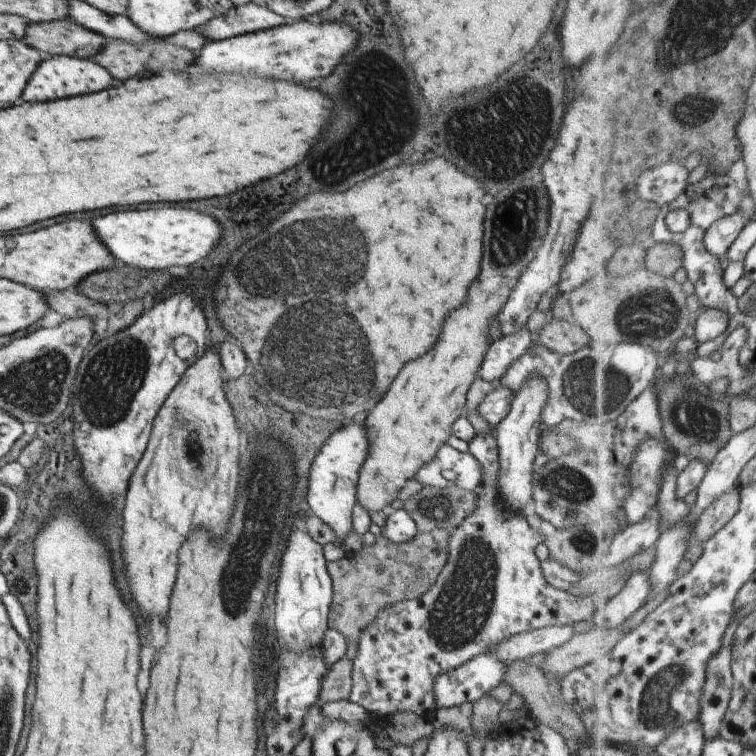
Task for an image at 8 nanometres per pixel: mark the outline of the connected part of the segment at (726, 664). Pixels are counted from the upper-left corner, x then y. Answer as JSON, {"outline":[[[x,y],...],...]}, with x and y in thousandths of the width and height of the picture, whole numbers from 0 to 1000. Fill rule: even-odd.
{"outline":[[[979,823],[966,827],[958,840],[958,852],[950,865],[937,877],[935,898],[930,907],[927,923],[927,950],[938,979],[952,975],[952,964],[963,942],[972,911],[972,889],[970,888],[970,851]]]}

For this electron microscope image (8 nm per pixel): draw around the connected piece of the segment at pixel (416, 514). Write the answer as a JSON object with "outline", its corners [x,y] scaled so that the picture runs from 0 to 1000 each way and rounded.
{"outline":[[[558,644],[558,648],[533,664],[533,673],[548,688],[553,704],[574,700],[597,702],[627,673],[631,653],[624,649],[597,644],[581,647]]]}

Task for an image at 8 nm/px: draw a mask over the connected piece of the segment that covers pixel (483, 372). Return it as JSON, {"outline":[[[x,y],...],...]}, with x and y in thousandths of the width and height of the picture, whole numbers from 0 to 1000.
{"outline":[[[697,434],[653,450],[634,487],[632,500],[656,509],[672,485],[698,463],[701,454],[701,438]]]}

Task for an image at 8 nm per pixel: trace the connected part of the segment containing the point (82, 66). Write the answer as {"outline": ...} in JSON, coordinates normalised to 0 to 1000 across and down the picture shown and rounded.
{"outline":[[[93,73],[62,74],[49,87],[45,98],[32,116],[29,130],[34,135],[61,135],[61,132],[77,132],[77,130],[93,130],[103,124],[119,124],[130,119],[140,119],[148,114],[148,101],[136,87],[122,78],[110,78]]]}

